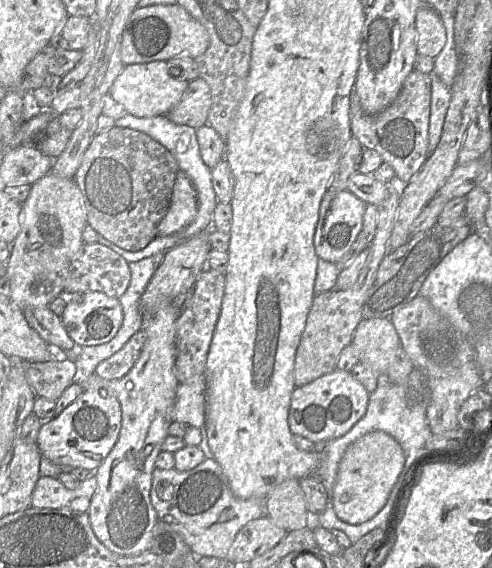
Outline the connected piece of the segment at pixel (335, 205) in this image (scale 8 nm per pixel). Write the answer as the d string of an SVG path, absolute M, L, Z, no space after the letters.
M348 189L325 192L314 234L314 248L318 258L332 263L342 259L362 230L366 205Z

